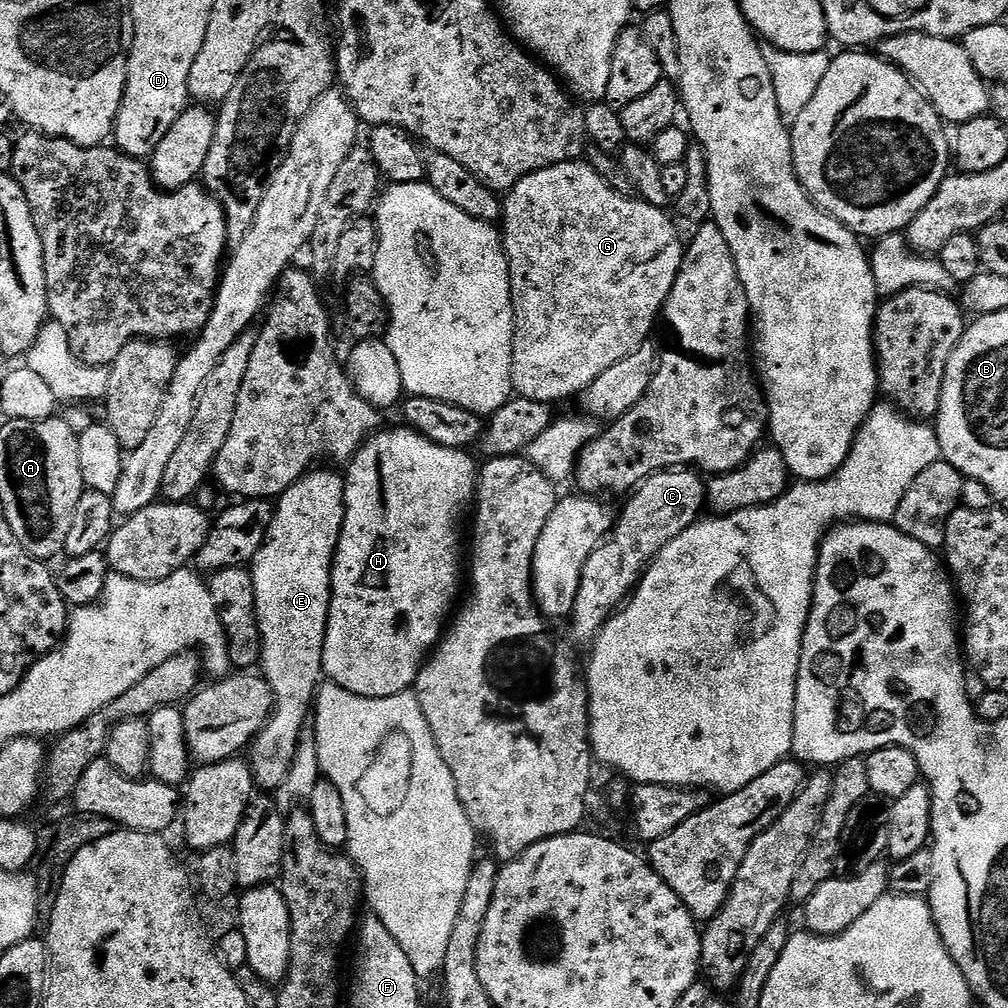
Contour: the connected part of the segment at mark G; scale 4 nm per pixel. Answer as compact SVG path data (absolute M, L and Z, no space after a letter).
M583 159L571 160L565 164L555 164L541 172L532 172L525 180L519 180L509 188L502 200L502 239L504 252L508 256L510 286L512 287L512 305L514 306L514 346L512 347L512 390L516 396L530 398L534 402L555 405L556 400L568 400L579 397L614 362L622 362L634 350L638 350L649 339L652 327L661 319L664 303L680 273L686 251L685 241L679 232L673 217L663 208L650 206L644 200L633 198L623 192L617 192Z

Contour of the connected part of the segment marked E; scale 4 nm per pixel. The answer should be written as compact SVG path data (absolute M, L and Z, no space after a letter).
M319 468L310 470L275 501L264 544L250 565L262 638L259 667L276 703L266 726L250 745L252 773L264 790L282 786L322 683L322 654L332 601L332 560L344 525L345 477Z

